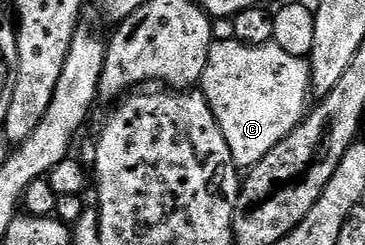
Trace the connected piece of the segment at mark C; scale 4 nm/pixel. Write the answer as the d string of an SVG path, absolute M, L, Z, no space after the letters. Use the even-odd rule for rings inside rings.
M212 40L201 92L229 143L236 166L246 171L259 161L285 135L289 135L309 112L307 96L312 96L311 66L297 55L281 51L274 43L270 45L246 45L240 41Z

